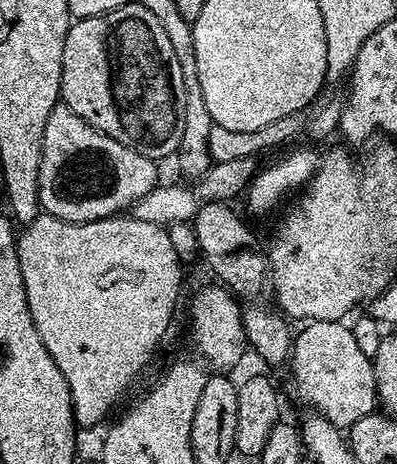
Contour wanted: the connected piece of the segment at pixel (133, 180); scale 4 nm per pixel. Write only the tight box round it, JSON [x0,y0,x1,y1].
[38,104,159,222]

